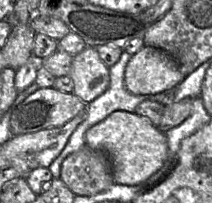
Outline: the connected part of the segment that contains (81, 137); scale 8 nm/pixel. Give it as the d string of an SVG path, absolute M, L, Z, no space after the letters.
M123 51L119 60L109 68L109 87L102 95L87 103L84 120L77 126L62 152L49 166L54 179L60 178L61 164L64 159L85 145L85 133L93 125L101 122L115 111L135 113L136 107L144 100L163 101L163 96L166 94L133 95L126 89L124 73L128 62L129 54Z

